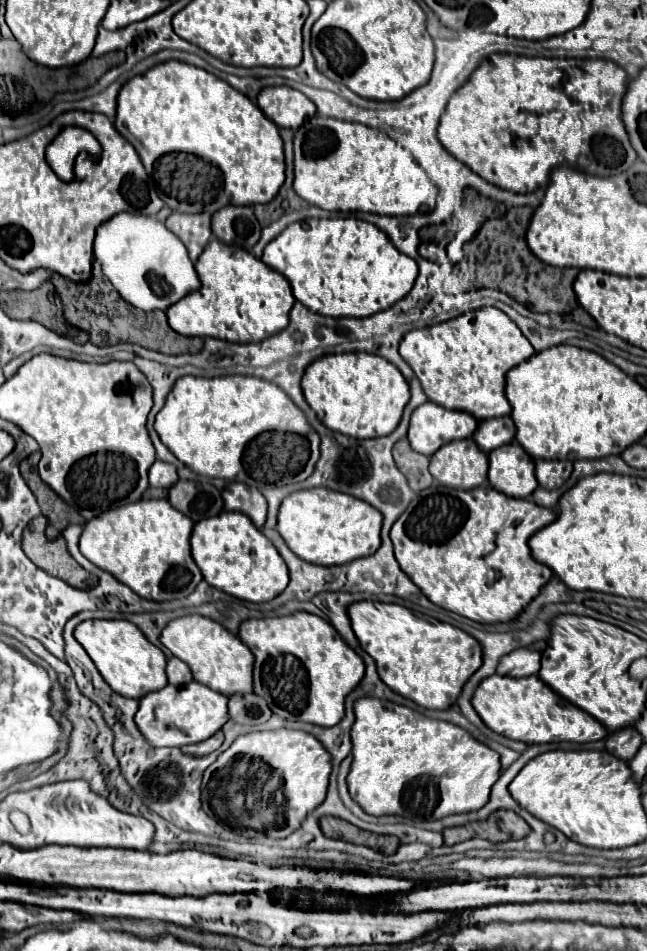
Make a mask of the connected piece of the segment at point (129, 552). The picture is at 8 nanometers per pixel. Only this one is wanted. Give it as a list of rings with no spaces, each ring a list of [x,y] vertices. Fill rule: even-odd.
[[[142,499],[90,519],[80,537],[80,551],[144,599],[184,599],[204,579],[190,555],[192,527],[192,519],[176,511],[166,499]]]

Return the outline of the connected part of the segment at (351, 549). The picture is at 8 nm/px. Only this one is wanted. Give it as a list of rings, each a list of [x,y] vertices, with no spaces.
[[[302,489],[288,495],[278,511],[278,533],[288,547],[314,565],[344,565],[380,547],[382,513],[370,503],[330,489]]]

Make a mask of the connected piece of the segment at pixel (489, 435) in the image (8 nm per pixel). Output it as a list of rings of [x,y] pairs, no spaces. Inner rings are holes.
[[[494,417],[480,421],[480,431],[476,431],[474,439],[484,453],[490,453],[502,445],[512,443],[516,437],[516,425],[512,417]]]

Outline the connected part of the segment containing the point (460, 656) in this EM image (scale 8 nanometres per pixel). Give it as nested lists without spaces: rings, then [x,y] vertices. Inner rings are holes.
[[[358,601],[348,607],[348,617],[360,647],[376,661],[380,679],[394,693],[412,699],[420,707],[448,709],[456,705],[464,683],[482,665],[482,649],[476,639],[402,605]]]

